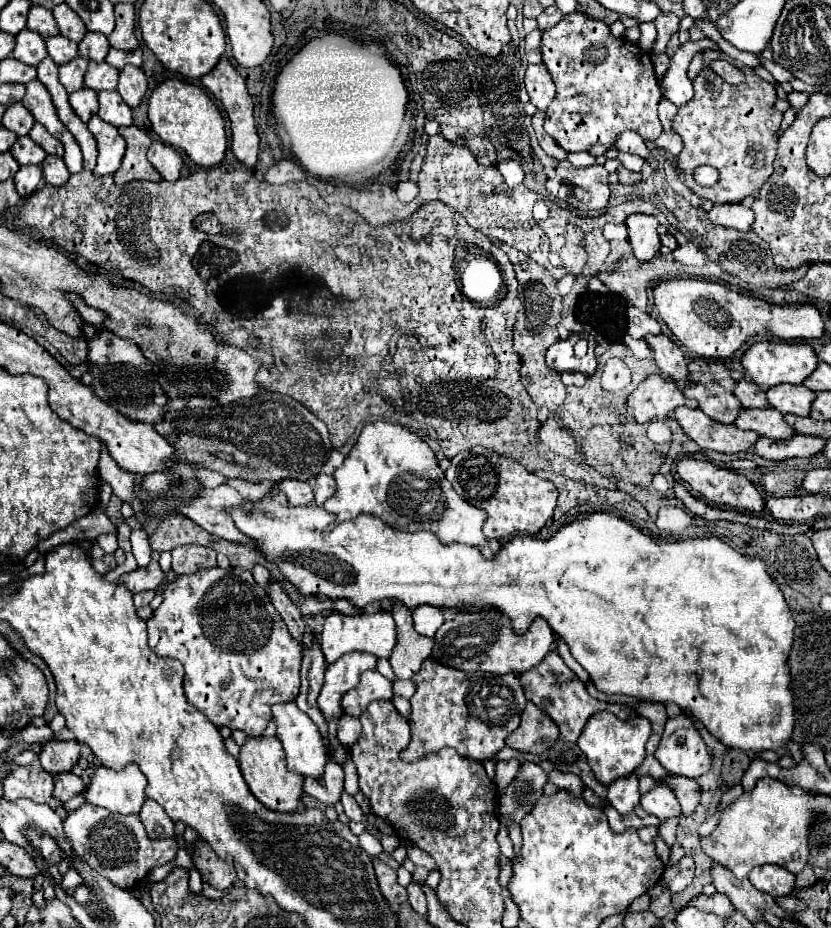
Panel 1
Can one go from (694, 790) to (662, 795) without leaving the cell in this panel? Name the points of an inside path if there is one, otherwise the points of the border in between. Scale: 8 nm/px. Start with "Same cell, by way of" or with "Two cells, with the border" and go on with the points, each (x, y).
Two cells, with the border (661, 781), (672, 789), (676, 799), (680, 802), (681, 816)

